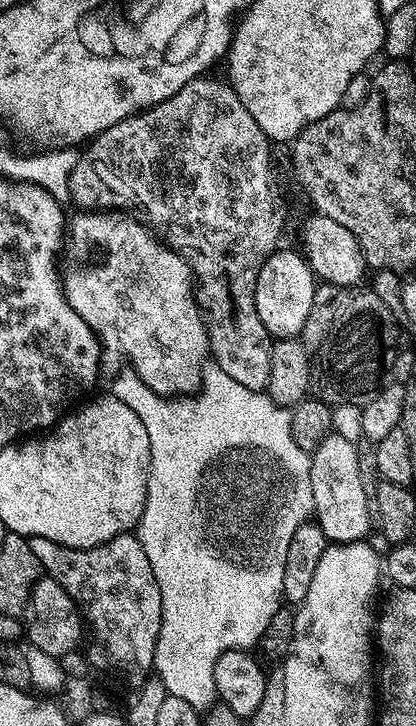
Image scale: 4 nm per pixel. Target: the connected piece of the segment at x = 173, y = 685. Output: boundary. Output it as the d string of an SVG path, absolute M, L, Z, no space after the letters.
M208 366L204 369L204 378L195 394L187 398L169 398L160 396L138 374L131 370L123 370L116 376L110 388L111 395L117 396L138 418L142 418L142 426L146 426L146 434L150 434L150 466L148 467L148 489L146 490L146 506L142 510L140 523L134 529L134 535L140 541L142 550L146 550L146 558L150 558L150 570L154 570L154 578L162 594L162 626L160 637L156 640L156 662L154 672L165 684L167 695L182 698L195 710L208 710L217 703L218 697L214 686L214 666L218 658L234 650L252 650L257 647L266 630L270 626L270 618L282 606L282 574L286 562L286 550L290 550L290 538L294 538L294 530L298 526L309 523L312 511L312 491L310 490L310 466L312 457L298 442L294 442L294 434L290 430L292 413L280 404L276 404L264 392L246 390L230 374L221 368Z

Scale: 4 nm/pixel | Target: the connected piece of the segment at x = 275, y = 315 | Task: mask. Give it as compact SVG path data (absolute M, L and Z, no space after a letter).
M283 248L266 258L258 274L254 302L258 318L262 318L262 326L266 326L269 336L278 340L291 340L299 337L302 325L306 323L318 280L312 275L312 267L299 251L291 252Z

